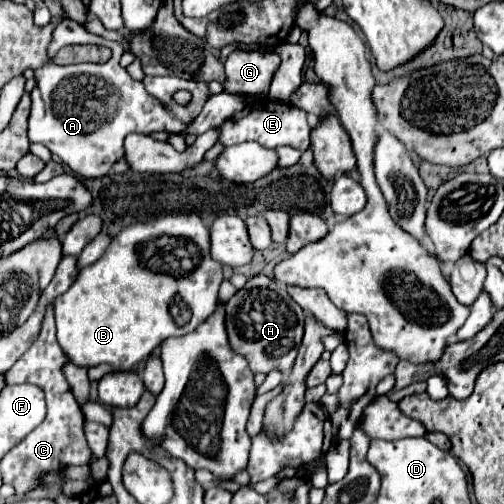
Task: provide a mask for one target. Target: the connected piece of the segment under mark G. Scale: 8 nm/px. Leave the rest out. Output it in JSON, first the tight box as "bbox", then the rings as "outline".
{"bbox":[223,51,281,93],"outline":[[[235,51],[225,61],[227,81],[223,87],[227,93],[269,93],[271,79],[280,63],[281,58],[274,51]]]}

